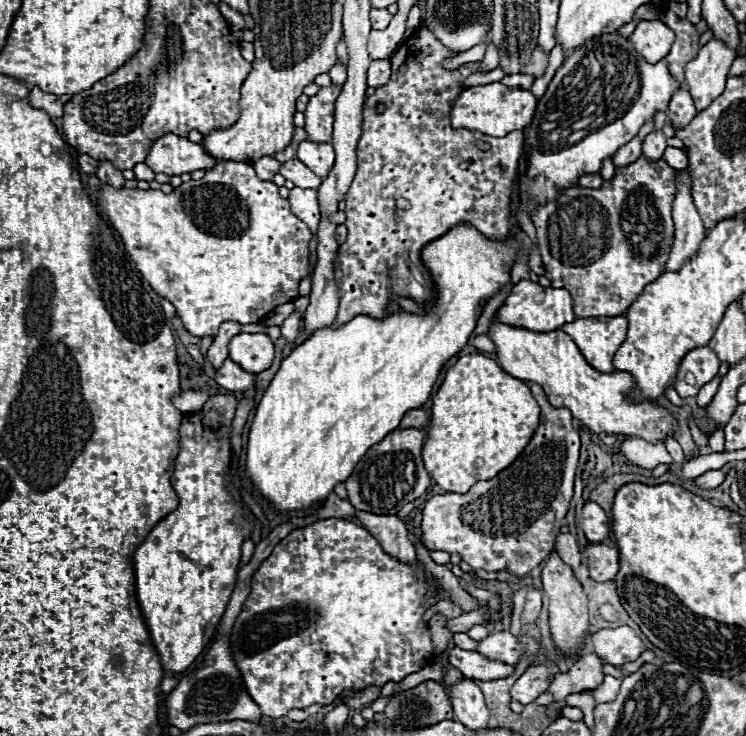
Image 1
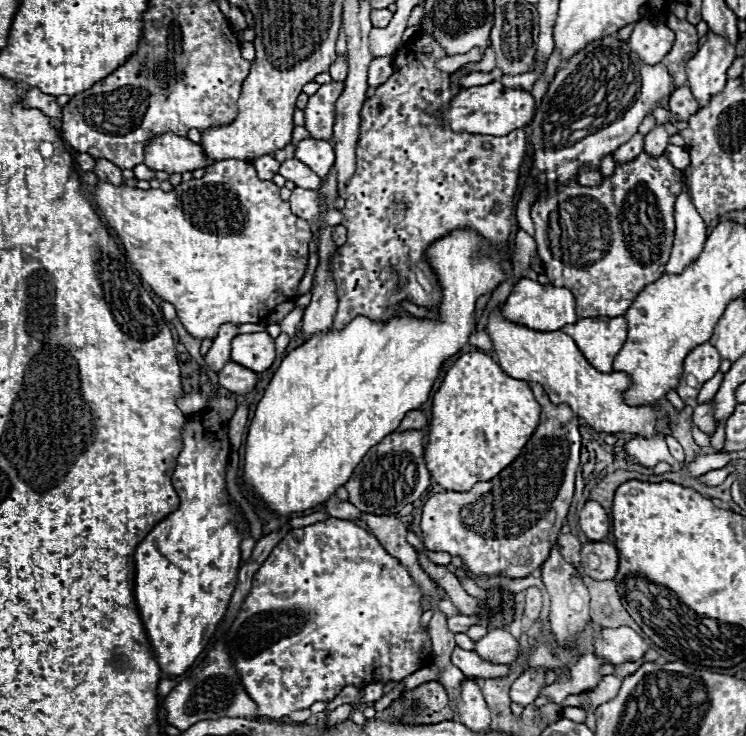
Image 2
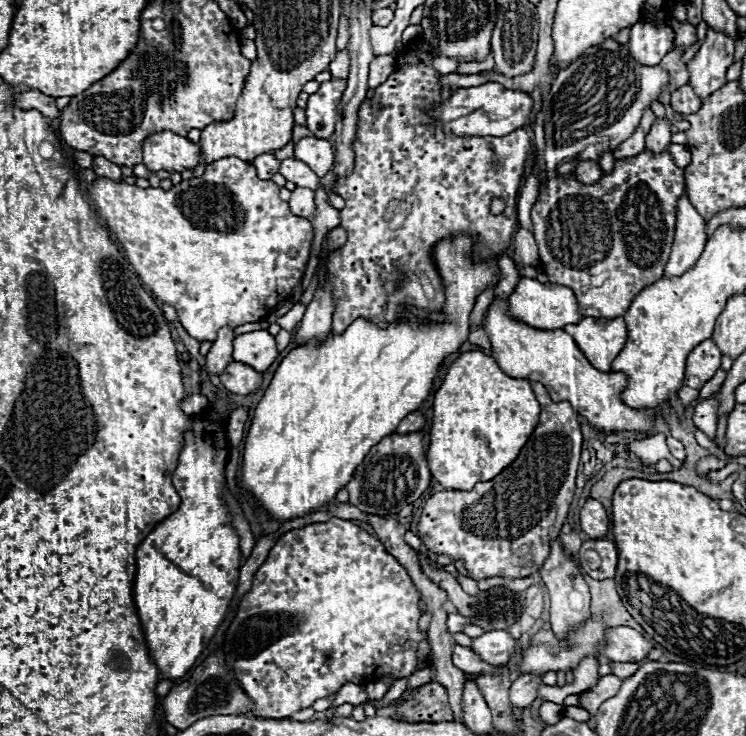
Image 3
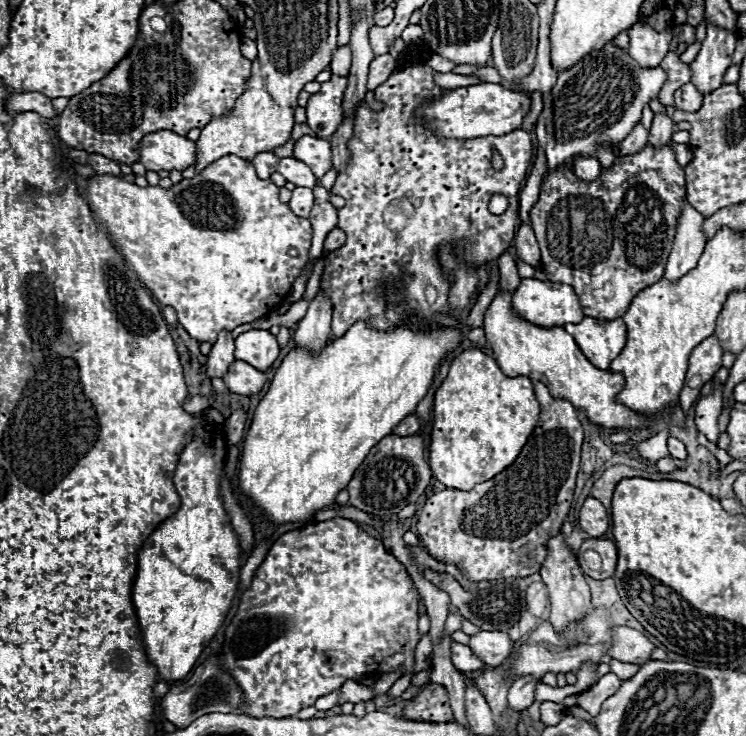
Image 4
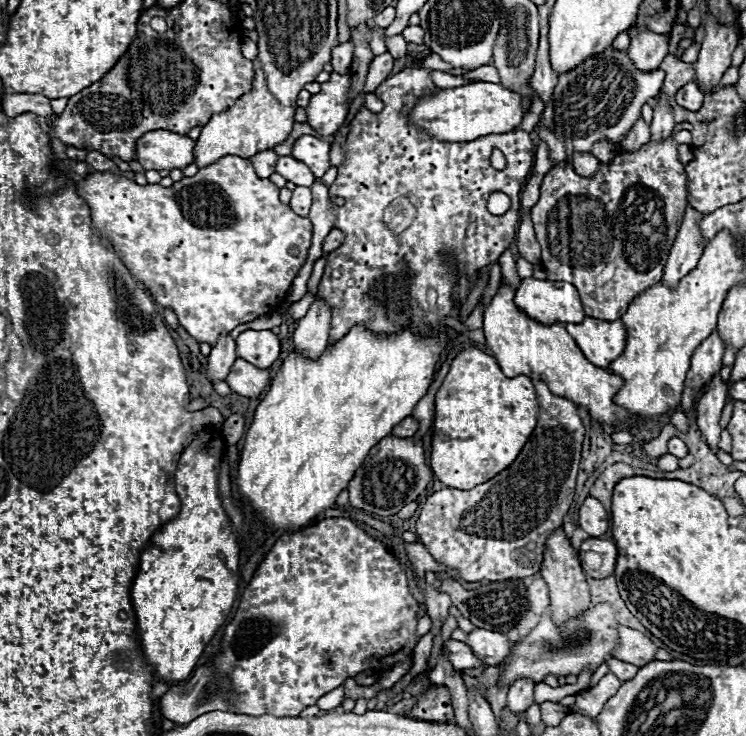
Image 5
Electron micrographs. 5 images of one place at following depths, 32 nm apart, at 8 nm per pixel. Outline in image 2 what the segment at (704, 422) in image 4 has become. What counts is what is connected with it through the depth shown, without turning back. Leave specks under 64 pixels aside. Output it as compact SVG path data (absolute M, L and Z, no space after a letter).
M708 402L708 404L698 404L696 408L694 408L694 424L702 430L702 432L706 432L708 436L712 436L714 434L714 428L716 428L716 422L712 420L712 402Z

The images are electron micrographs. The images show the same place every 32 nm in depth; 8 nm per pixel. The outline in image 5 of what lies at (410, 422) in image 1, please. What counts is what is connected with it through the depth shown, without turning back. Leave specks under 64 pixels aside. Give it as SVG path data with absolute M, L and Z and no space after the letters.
M408 416L408 418L404 418L404 420L392 430L392 434L394 434L394 436L414 436L416 430L418 430L418 420L412 418L412 416Z

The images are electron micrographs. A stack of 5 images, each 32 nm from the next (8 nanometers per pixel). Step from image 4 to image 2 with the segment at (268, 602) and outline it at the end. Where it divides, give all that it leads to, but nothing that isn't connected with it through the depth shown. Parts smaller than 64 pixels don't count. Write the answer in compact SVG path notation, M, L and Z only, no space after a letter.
M328 518L324 522L310 524L306 528L294 528L290 530L272 550L272 554L264 560L260 570L254 574L252 580L252 592L246 596L240 614L236 616L230 632L228 632L228 650L234 662L234 668L240 674L240 680L248 692L248 696L258 704L260 716L268 718L282 718L288 716L294 710L304 710L312 706L314 702L332 702L344 686L356 686L356 688L366 688L368 684L386 684L386 682L400 682L412 672L420 670L424 664L422 660L428 660L432 656L432 644L428 630L420 626L420 616L422 616L422 588L414 582L410 576L408 568L402 566L394 556L388 556L388 552L380 546L380 542L366 532L364 528L356 526L350 520L340 520L340 518Z

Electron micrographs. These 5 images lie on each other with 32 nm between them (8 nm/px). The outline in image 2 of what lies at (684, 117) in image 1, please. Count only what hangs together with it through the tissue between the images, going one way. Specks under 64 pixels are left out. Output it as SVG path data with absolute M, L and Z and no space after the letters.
M688 86L676 88L670 96L670 118L674 122L688 122L698 112L698 104Z

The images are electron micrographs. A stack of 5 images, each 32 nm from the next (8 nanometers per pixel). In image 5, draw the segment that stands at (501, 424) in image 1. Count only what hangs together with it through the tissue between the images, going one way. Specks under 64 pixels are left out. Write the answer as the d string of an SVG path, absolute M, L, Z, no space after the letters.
M478 348L462 350L436 392L430 466L448 488L468 490L500 474L524 448L536 428L538 402L528 376L508 378L496 360Z

